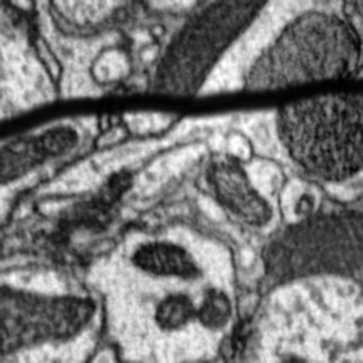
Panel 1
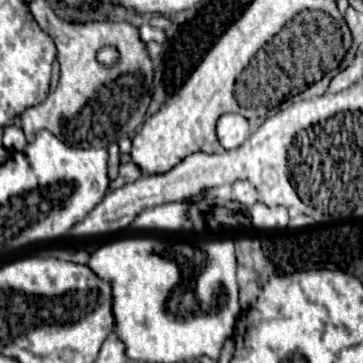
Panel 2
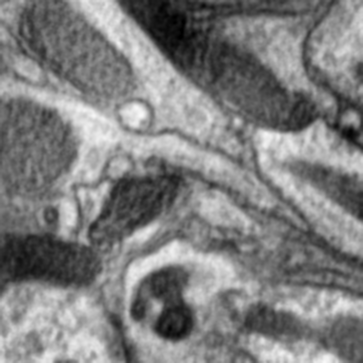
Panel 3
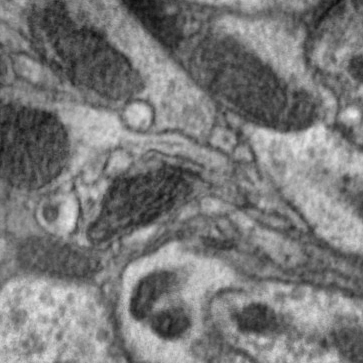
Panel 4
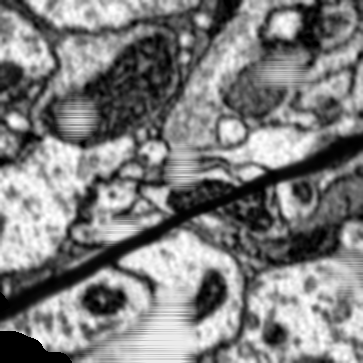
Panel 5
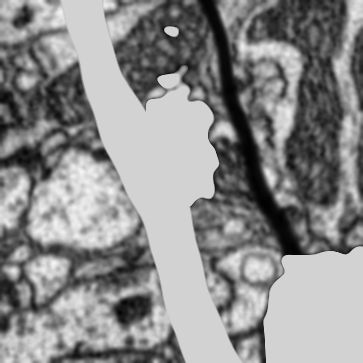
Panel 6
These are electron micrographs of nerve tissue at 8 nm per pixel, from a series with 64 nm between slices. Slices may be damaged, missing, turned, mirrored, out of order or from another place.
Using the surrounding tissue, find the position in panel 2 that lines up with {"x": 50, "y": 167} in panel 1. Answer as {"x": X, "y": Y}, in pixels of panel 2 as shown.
{"x": 56, "y": 220}

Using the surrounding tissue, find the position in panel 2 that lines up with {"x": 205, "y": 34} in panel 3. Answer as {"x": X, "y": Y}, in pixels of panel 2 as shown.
{"x": 158, "y": 46}

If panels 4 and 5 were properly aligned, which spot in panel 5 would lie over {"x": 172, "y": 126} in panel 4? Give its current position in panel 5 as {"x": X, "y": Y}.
{"x": 199, "y": 142}

